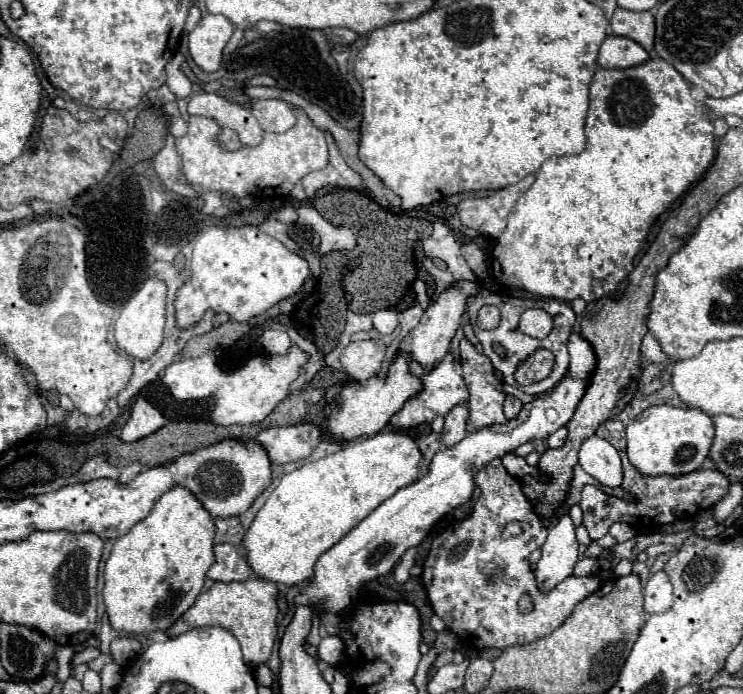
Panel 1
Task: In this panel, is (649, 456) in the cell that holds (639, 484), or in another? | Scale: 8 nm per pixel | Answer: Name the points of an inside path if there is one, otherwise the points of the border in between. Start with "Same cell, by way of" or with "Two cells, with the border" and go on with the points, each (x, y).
Two cells, with the border (628, 455), (630, 463), (642, 475), (680, 476), (701, 469)

